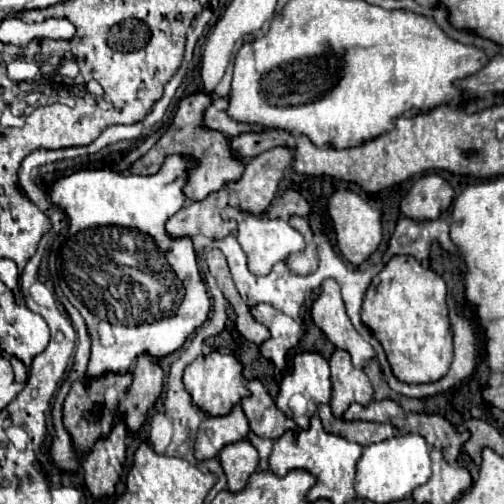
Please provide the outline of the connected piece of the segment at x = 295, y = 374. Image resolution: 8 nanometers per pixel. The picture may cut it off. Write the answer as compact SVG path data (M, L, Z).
M300 353L294 357L294 371L286 376L280 385L280 393L276 397L278 407L288 415L288 399L294 393L302 393L308 399L308 411L302 417L294 417L292 419L306 429L310 417L316 413L316 407L320 403L328 403L330 401L330 369L328 369L328 361L320 355L320 353Z

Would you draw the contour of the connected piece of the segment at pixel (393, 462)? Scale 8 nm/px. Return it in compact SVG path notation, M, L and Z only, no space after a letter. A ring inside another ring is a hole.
M398 435L380 443L364 447L356 471L356 495L374 503L392 503L412 495L412 491L424 485L432 477L432 463L428 443L422 435Z

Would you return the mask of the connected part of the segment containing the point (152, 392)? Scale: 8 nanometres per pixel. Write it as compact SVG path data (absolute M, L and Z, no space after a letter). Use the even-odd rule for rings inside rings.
M148 353L140 355L132 369L132 385L126 401L120 405L118 415L130 431L138 431L146 419L146 411L156 403L162 391L164 371Z

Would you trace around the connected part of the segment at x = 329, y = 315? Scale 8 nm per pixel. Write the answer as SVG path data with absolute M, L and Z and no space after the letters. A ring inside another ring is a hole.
M334 279L324 281L322 293L312 305L312 319L326 333L330 343L352 355L352 363L356 363L356 367L362 369L370 359L376 357L372 345L360 337L348 319L340 295L340 285Z

